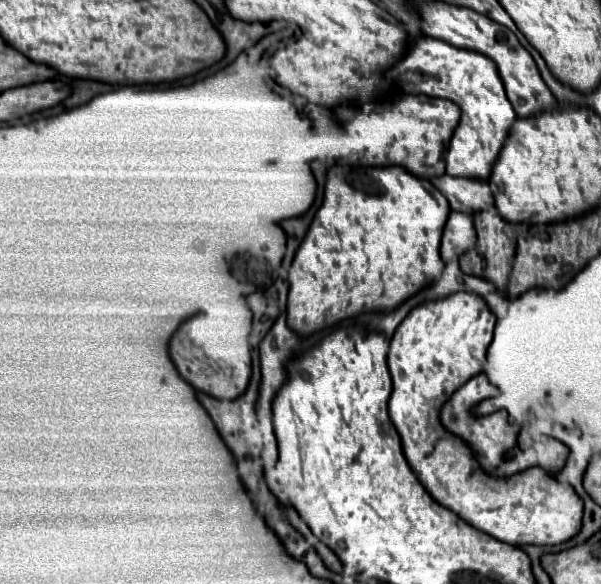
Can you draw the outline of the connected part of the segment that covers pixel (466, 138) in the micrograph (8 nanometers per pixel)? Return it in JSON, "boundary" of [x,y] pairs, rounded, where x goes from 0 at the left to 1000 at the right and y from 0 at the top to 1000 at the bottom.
{"boundary":[[[692,62],[679,68],[676,92],[642,123],[642,134],[669,158],[742,168],[762,178],[769,199],[749,236],[742,295],[752,301],[815,301],[822,267],[829,267],[829,253],[835,253],[835,233],[842,233],[859,199],[815,99],[759,82],[729,65]]]}

